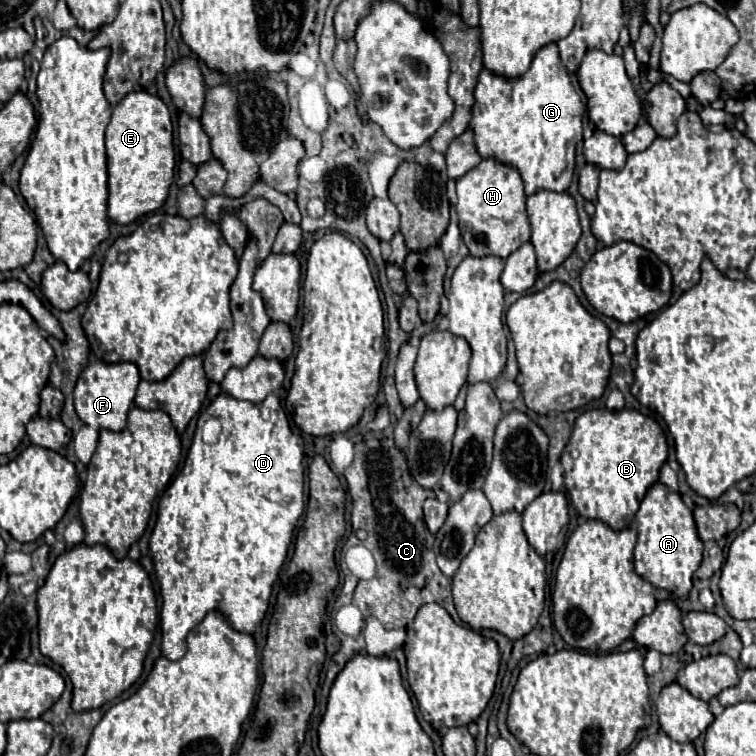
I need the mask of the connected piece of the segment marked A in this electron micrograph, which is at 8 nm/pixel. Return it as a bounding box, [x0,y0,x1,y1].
[634,482,704,598]

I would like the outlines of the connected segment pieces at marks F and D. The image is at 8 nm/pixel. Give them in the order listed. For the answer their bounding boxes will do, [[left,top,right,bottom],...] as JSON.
[[74,360,140,432],[150,392,304,660]]

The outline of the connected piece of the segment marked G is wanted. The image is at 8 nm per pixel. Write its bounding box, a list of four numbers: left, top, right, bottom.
[470,42,586,196]

